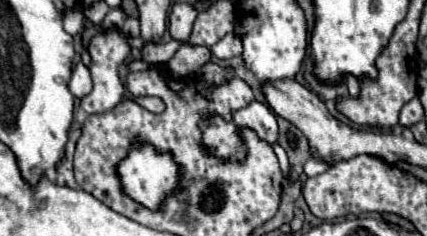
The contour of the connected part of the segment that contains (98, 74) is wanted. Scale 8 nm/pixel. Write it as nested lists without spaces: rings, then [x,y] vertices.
[[[107,30],[107,32],[95,34],[91,38],[87,50],[91,54],[89,72],[91,72],[91,78],[93,78],[93,90],[85,98],[81,98],[81,108],[87,114],[103,114],[103,112],[115,108],[123,100],[123,82],[119,78],[119,66],[125,64],[125,60],[129,58],[131,44],[129,44],[129,38],[123,36],[123,32]]]

